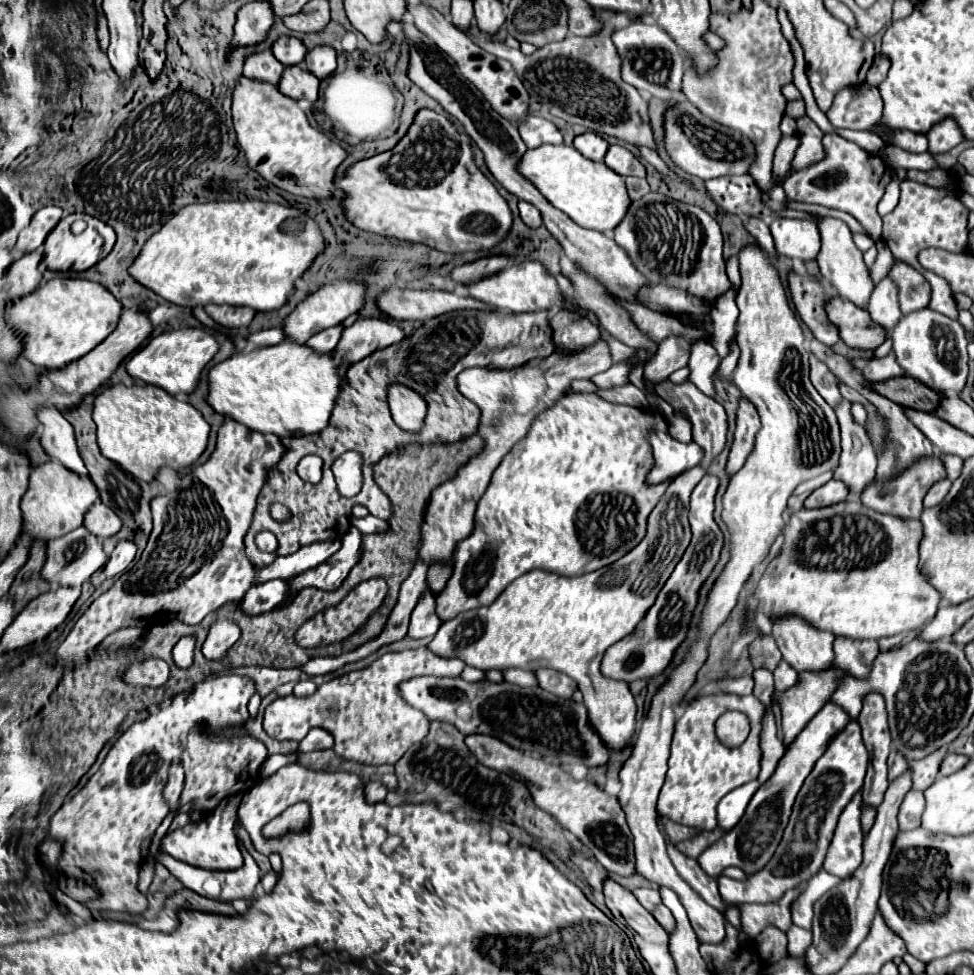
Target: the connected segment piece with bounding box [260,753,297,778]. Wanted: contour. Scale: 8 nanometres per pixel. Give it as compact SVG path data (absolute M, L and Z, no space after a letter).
M275 754L269 756L262 765L260 775L262 778L266 778L271 774L274 774L279 768L296 763L297 754Z

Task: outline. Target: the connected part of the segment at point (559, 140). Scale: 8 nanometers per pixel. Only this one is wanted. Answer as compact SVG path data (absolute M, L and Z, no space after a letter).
M531 114L517 128L519 128L519 132L521 132L521 136L529 148L539 148L541 144L563 144L563 136L557 130L557 126L545 118Z

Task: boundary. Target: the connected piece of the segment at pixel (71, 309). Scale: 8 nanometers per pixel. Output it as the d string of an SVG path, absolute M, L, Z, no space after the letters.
M53 278L53 280L45 282L41 288L37 288L35 292L27 294L25 298L13 302L5 310L5 320L9 324L11 324L11 320L15 320L15 324L11 324L11 326L23 334L23 338L25 338L23 356L27 360L31 360L33 364L37 364L41 368L57 370L57 368L65 368L67 364L89 354L95 346L99 346L101 340L105 340L115 330L115 326L119 322L117 308L123 308L121 302L101 284L95 284L95 282L83 280L83 278Z

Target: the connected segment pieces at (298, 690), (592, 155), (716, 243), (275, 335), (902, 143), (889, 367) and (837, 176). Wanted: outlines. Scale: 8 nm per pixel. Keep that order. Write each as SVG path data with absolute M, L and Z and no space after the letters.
M301 680L301 682L297 682L297 684L295 684L293 694L295 694L295 696L299 696L299 698L303 698L313 694L316 689L317 686L313 680Z
M587 132L587 134L581 134L575 138L575 148L589 160L603 160L609 144L601 136Z
M649 192L643 200L635 200L623 218L623 224L615 228L615 242L627 252L633 266L647 278L649 284L665 284L671 288L685 290L687 294L703 300L715 302L727 290L733 288L723 260L723 236L717 220L697 206L689 206L677 200L671 200L659 192Z
M269 328L269 330L261 330L255 334L249 334L249 340L255 342L257 346L273 346L279 342L287 340L287 334L283 332L283 328Z
M891 130L891 144L907 152L927 152L927 138L911 130Z
M889 354L885 358L851 358L849 362L869 382L881 382L881 380L889 380L889 378L903 376L903 370L895 362L895 356L893 354Z
M825 134L823 136L823 148L825 148L825 158L811 164L809 168L803 168L803 170L797 170L793 172L787 180L785 180L785 192L787 192L787 198L789 200L799 200L799 202L809 202L809 204L821 204L821 206L827 206L827 208L835 208L835 210L843 210L843 212L849 212L853 218L857 218L861 225L865 228L868 234L875 240L877 248L877 240L882 240L882 219L875 208L877 208L877 202L881 200L883 192L885 192L885 186L889 184L889 180L893 180L893 168L877 154L871 154L867 150L863 150L861 146L857 146L855 142L849 142L845 140L843 136L837 136L837 134Z

